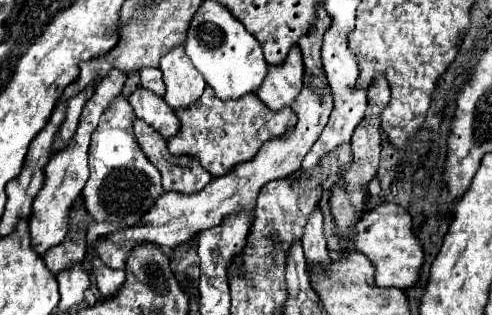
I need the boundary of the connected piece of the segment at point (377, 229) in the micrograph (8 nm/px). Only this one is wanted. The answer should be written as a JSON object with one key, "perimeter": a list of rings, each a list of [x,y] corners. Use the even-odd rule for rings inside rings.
{"perimeter":[[[378,203],[374,209],[366,211],[354,227],[354,249],[364,253],[376,267],[378,287],[398,287],[408,289],[416,285],[418,273],[424,261],[422,247],[412,233],[412,219],[406,209],[394,203]]]}

